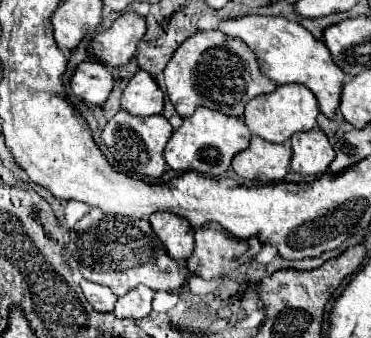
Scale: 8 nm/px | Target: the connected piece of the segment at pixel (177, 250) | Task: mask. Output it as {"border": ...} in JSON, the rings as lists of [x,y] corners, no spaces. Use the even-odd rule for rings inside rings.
{"border":[[[154,212],[148,220],[174,260],[186,260],[192,254],[194,228],[186,218],[178,218],[172,212]]]}

